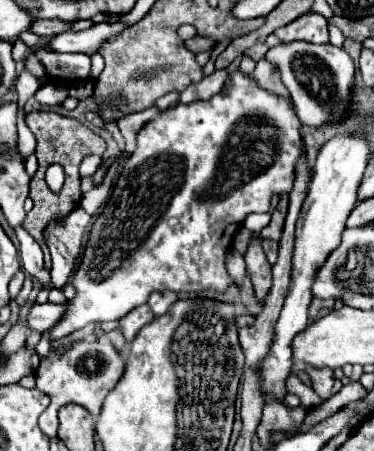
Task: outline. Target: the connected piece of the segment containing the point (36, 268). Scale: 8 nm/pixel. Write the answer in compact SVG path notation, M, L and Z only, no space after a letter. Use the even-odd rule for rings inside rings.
M16 229L18 241L20 241L20 259L22 259L22 269L32 275L36 281L40 281L42 289L36 297L36 303L46 303L48 301L48 293L52 291L50 287L50 271L44 271L44 263L42 263L42 249L40 245L34 241L34 237L30 237L24 229Z

